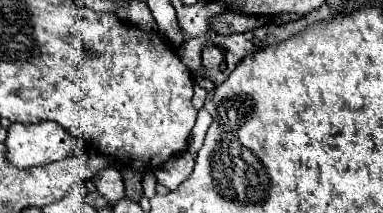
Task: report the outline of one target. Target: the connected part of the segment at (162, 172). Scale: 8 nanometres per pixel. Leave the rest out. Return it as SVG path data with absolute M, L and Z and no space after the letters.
M184 151L184 153L174 155L162 167L158 167L154 175L158 183L166 185L168 189L176 189L182 181L186 181L192 175L192 169L194 169L194 157L188 151Z

